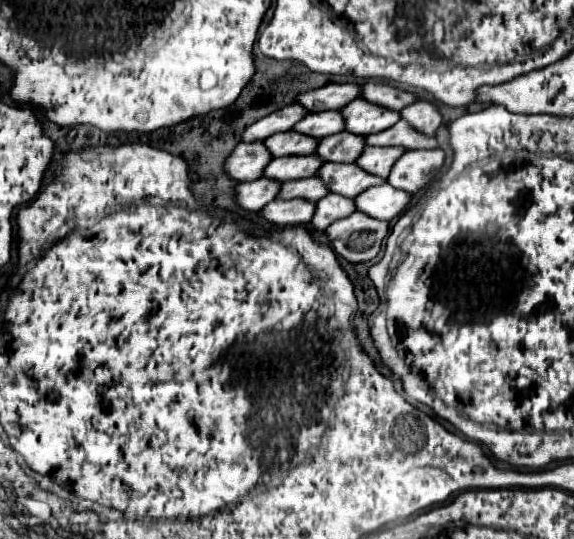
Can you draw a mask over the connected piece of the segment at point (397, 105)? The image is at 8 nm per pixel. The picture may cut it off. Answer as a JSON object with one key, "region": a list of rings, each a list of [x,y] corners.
{"region":[[[366,83],[362,87],[362,97],[376,103],[376,105],[384,105],[388,109],[400,111],[406,105],[412,105],[412,101],[418,101],[418,97],[410,91],[402,91],[398,87],[386,85],[386,83]]]}

